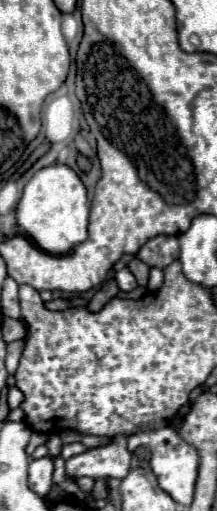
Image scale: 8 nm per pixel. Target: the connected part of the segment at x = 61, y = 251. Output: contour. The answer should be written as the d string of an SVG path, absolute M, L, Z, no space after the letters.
M50 165L40 169L24 187L24 195L16 207L16 221L24 235L50 255L66 255L88 237L88 197L78 175L66 165Z

